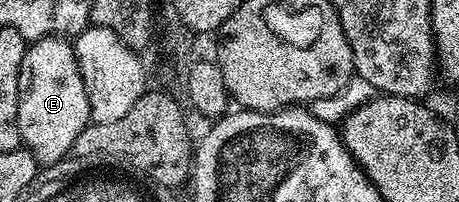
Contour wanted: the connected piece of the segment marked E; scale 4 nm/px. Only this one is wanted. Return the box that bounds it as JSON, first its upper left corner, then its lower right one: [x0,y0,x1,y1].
[17,36,91,165]

